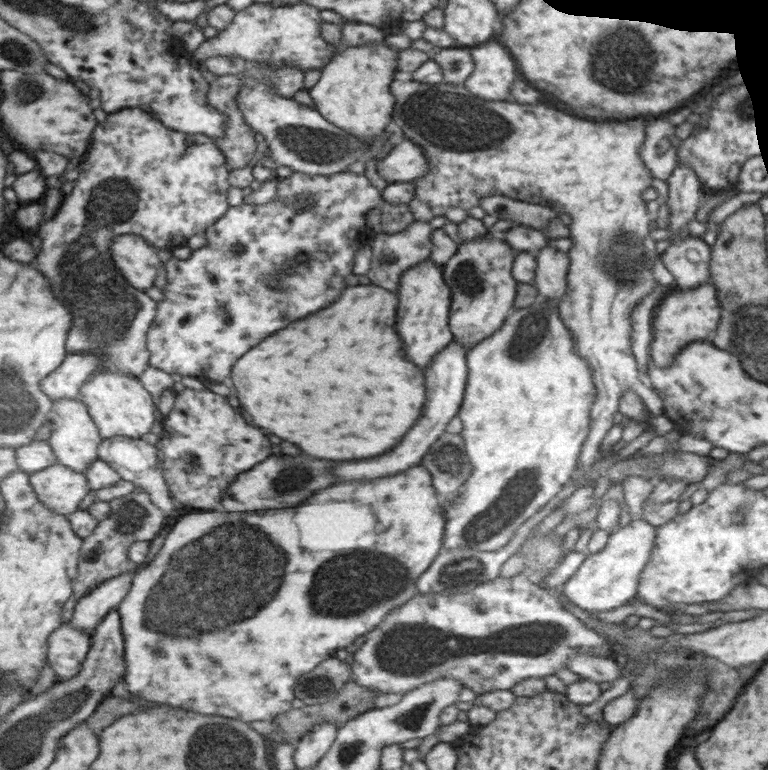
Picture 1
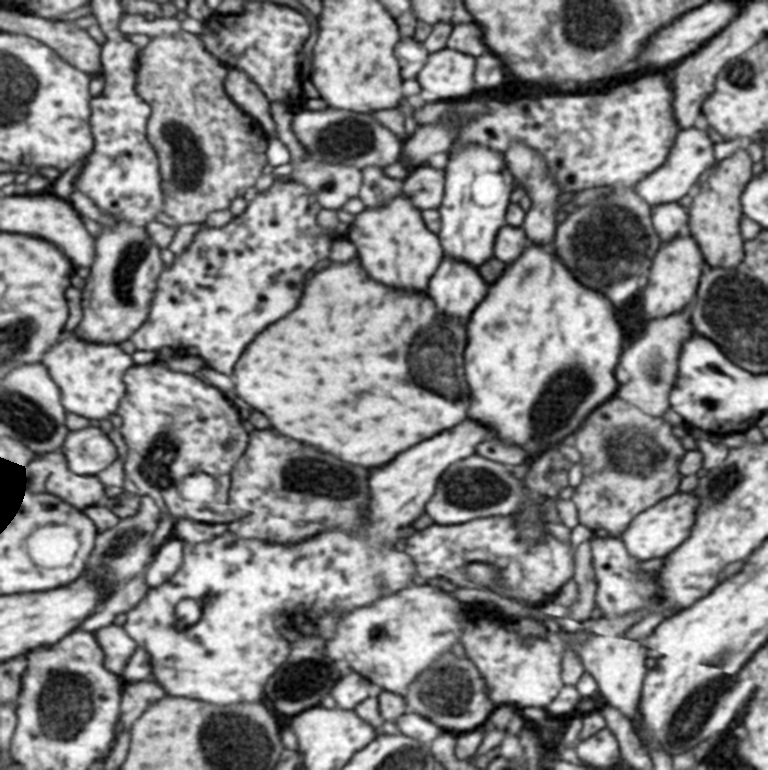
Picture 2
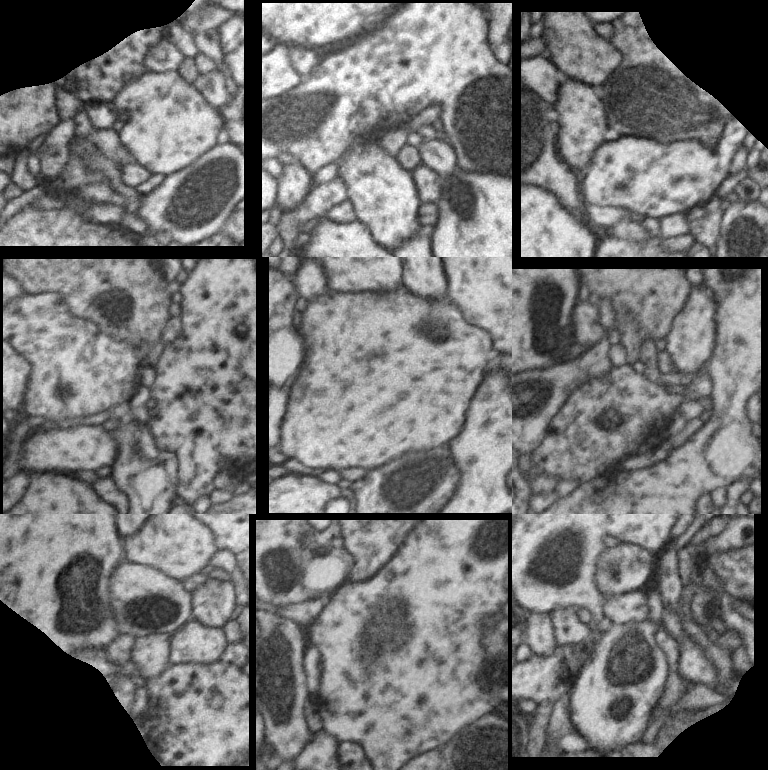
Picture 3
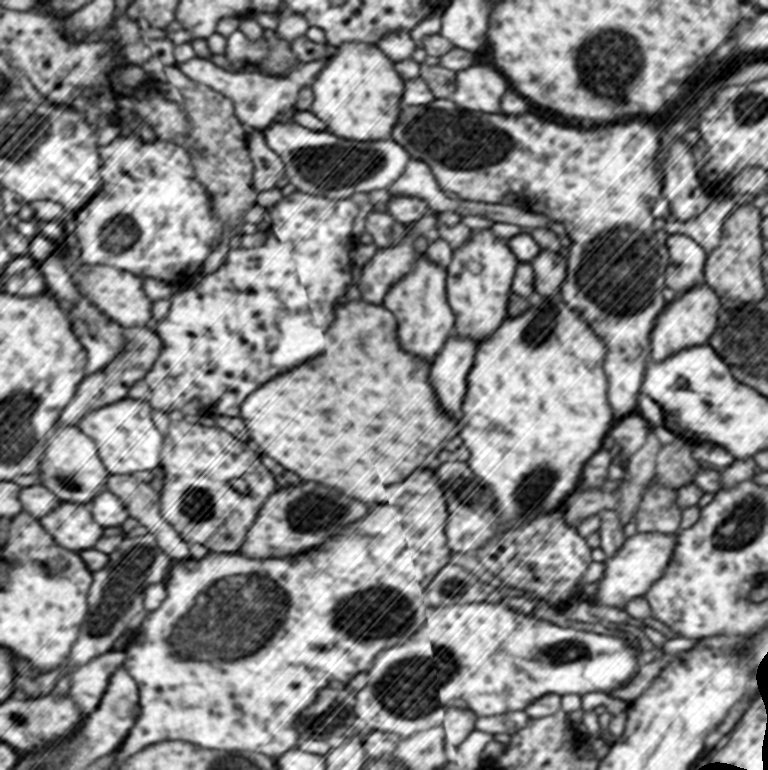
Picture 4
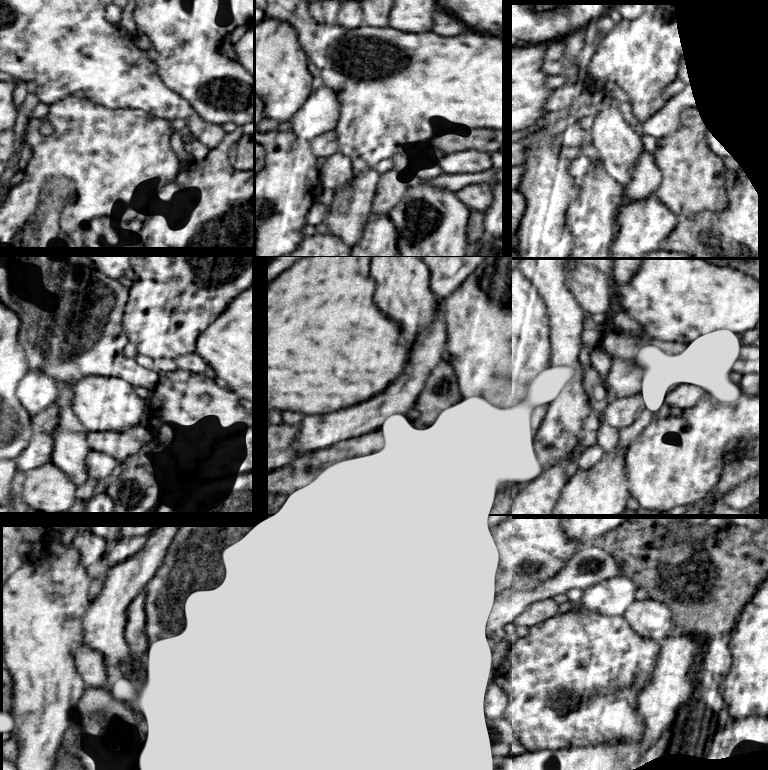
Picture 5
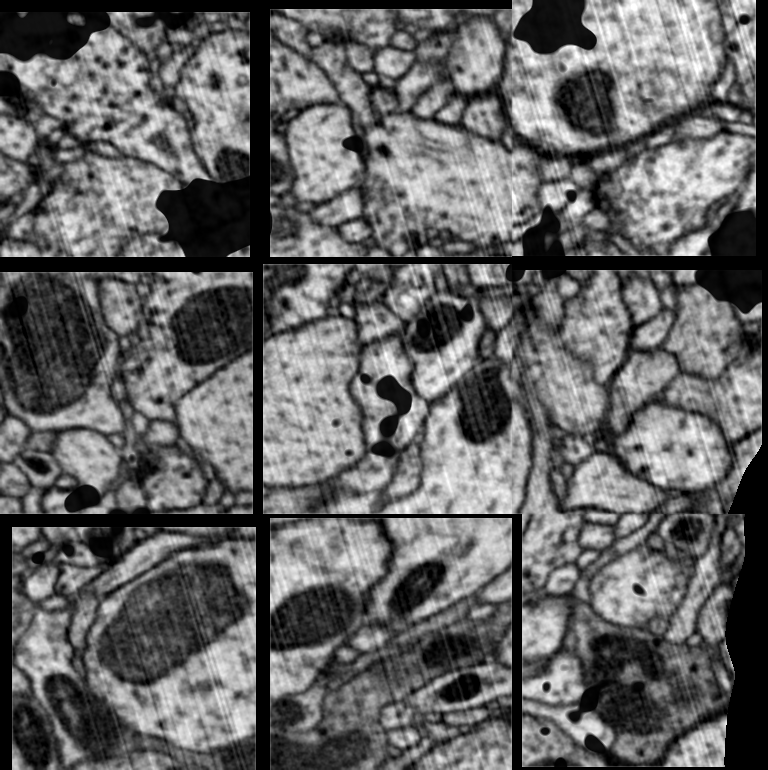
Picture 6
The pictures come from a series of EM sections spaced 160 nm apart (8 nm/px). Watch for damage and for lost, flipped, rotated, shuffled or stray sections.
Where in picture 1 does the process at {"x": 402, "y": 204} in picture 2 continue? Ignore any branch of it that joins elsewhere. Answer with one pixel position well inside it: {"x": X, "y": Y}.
{"x": 426, "y": 306}

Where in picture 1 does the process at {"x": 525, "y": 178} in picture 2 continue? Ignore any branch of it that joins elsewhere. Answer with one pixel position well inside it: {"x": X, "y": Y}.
{"x": 550, "y": 276}

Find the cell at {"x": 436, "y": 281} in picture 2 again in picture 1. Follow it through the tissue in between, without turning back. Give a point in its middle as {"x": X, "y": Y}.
{"x": 447, "y": 381}

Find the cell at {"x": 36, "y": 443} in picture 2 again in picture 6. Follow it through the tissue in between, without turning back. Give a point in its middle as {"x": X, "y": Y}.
{"x": 58, "y": 531}

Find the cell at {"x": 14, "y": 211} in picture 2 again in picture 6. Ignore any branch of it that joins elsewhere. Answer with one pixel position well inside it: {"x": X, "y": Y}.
{"x": 122, "y": 309}

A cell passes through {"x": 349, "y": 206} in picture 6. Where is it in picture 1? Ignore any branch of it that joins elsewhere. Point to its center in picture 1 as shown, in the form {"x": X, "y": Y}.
{"x": 407, "y": 163}

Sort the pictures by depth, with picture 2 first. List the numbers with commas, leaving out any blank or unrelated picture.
2, 3, 4, 1, 5, 6

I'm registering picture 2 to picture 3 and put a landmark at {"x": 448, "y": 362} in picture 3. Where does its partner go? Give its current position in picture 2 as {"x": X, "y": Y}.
{"x": 410, "y": 403}

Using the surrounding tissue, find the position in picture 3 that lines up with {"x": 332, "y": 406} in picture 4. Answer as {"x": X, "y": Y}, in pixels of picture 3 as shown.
{"x": 349, "y": 395}

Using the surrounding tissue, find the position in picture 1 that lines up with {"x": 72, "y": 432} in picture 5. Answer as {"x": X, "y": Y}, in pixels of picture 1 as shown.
{"x": 87, "y": 438}

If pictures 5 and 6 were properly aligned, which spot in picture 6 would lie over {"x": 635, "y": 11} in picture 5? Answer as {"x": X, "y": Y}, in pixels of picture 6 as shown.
{"x": 668, "y": 135}

